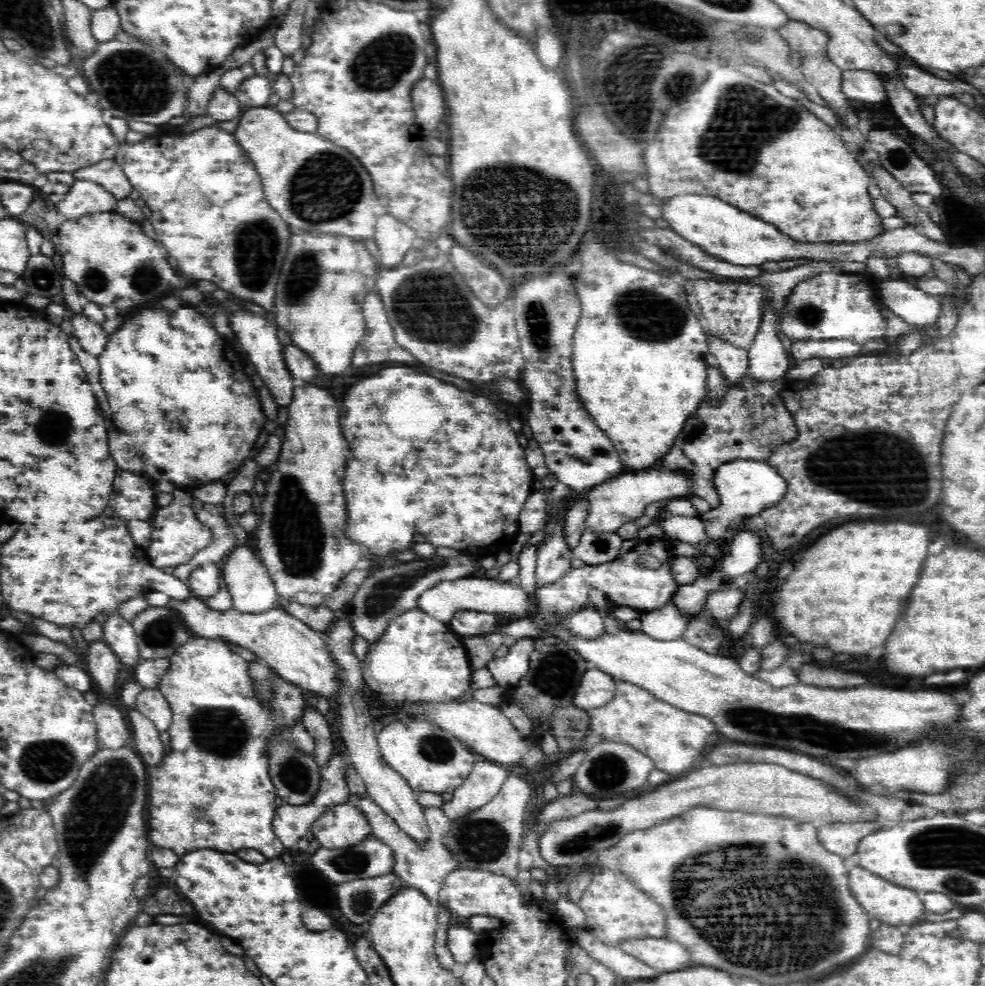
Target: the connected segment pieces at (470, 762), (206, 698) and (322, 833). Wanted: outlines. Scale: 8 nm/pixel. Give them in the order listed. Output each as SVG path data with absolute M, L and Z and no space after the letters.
M402 720L383 726L376 735L384 760L399 772L413 790L422 792L454 791L472 772L478 757L471 748L438 724L426 720Z
M192 638L186 644L180 645L176 649L170 660L170 668L157 687L163 695L167 697L170 705L173 719L172 724L167 730L171 738L172 750L168 752L162 764L156 767L147 766L148 769L148 837L156 846L162 848L169 848L174 851L179 857L186 853L198 849L213 849L214 851L222 851L226 853L235 853L243 848L256 849L261 852L268 860L280 859L284 854L285 846L278 840L273 829L273 820L276 813L276 796L278 796L275 786L269 777L269 766L267 759L267 740L273 733L273 728L276 724L280 726L296 726L302 724L303 716L306 714L304 706L304 694L300 690L300 686L294 686L294 683L284 680L278 674L272 675L270 678L270 685L272 685L272 700L270 706L267 706L266 701L262 701L258 689L256 689L256 681L251 674L251 666L248 662L241 658L239 654L226 642L219 642L218 640L206 638Z
M345 803L321 814L312 824L309 836L322 848L337 849L357 845L372 834L366 813L359 806Z

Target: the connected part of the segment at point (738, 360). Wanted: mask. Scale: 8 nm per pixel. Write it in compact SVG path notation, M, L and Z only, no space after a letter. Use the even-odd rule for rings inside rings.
M708 336L707 340L709 354L717 360L727 382L734 386L740 384L740 380L748 373L747 350L732 346L713 336Z

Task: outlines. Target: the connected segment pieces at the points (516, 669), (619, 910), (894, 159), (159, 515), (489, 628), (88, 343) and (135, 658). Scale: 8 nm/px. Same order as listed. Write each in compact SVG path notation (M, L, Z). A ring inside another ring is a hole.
M519 638L506 656L492 659L485 665L486 669L501 687L508 688L510 685L517 685L520 678L528 672L528 662L533 650L534 638Z
M595 873L577 904L587 916L587 928L604 944L616 947L626 938L664 938L664 916L660 916L660 908L648 896L640 896L632 884L624 884L620 876Z
M872 130L868 134L870 146L879 156L882 168L898 180L910 193L926 193L940 198L944 188L934 170L902 140L886 130Z
M177 489L173 501L165 507L158 507L152 520L151 543L146 548L149 564L154 568L187 564L200 550L212 542L212 531L204 526L191 507L190 492Z
M474 610L458 611L453 613L452 620L448 622L452 632L462 637L474 635L487 635L498 627L498 617L492 613Z
M75 314L70 325L73 336L76 336L82 349L98 357L104 350L111 334L104 331L101 324L93 322L84 314Z
M112 616L104 624L104 641L116 653L120 662L137 665L142 659L132 622L120 616Z

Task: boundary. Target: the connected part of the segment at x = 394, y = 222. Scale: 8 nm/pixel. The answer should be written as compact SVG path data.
M382 211L377 216L373 234L380 253L377 258L380 267L388 268L405 263L408 258L408 250L413 248L412 241L417 236L416 234L417 231L413 228Z

